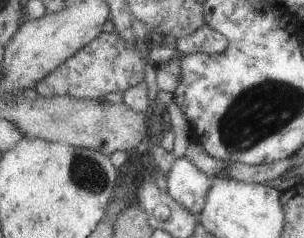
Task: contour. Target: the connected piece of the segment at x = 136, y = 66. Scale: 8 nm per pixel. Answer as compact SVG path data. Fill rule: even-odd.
M114 29L112 32L103 31L97 38L94 38L89 44L80 48L71 58L68 58L63 64L60 64L51 74L48 74L43 80L37 83L33 95L41 97L69 95L78 99L101 99L109 92L125 92L128 88L134 87L145 79L147 73L147 61L149 60L147 44L136 44L129 46L127 42Z

